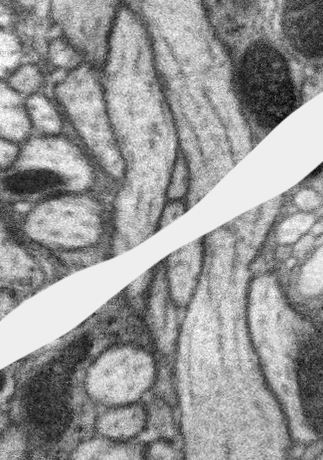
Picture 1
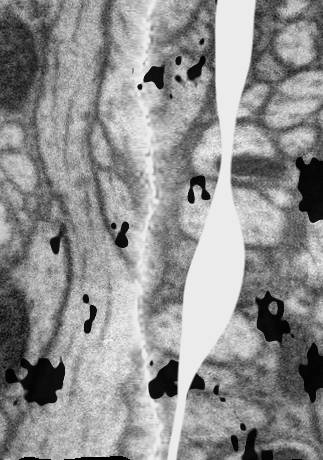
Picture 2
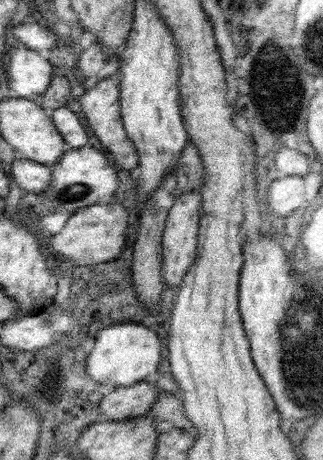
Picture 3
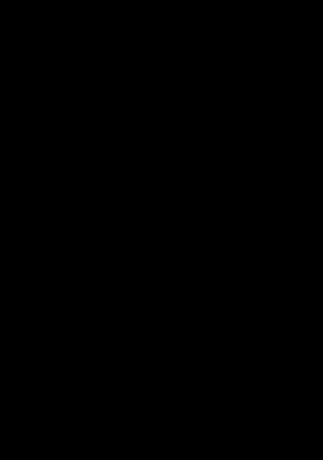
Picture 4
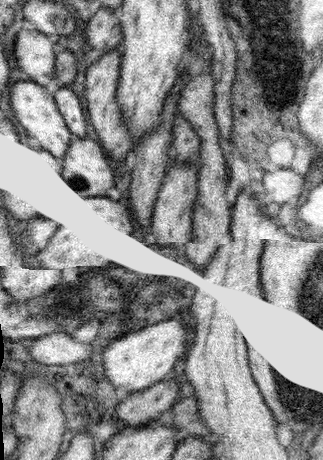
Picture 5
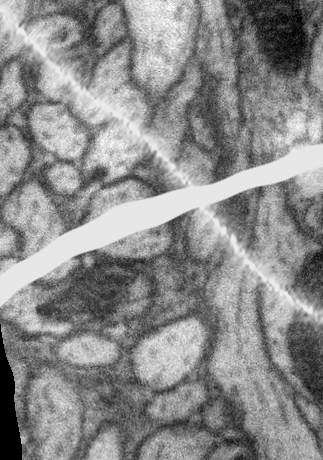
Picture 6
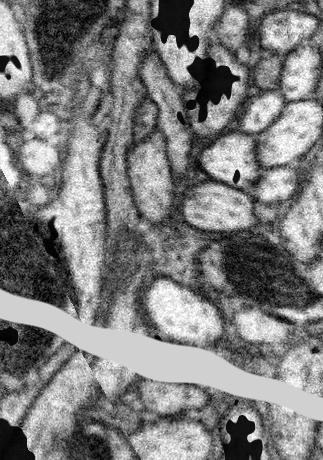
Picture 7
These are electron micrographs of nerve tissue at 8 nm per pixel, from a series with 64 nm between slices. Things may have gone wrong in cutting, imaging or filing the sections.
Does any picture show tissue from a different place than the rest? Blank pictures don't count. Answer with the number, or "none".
none

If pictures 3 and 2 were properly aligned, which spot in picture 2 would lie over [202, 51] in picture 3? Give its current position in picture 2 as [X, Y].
[75, 11]

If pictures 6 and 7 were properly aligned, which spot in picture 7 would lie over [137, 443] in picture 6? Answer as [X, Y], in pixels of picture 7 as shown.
[219, 433]

